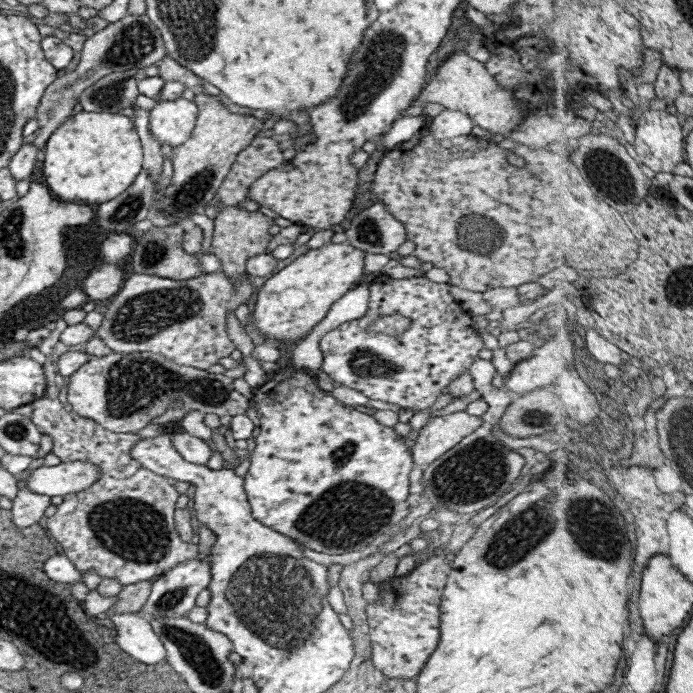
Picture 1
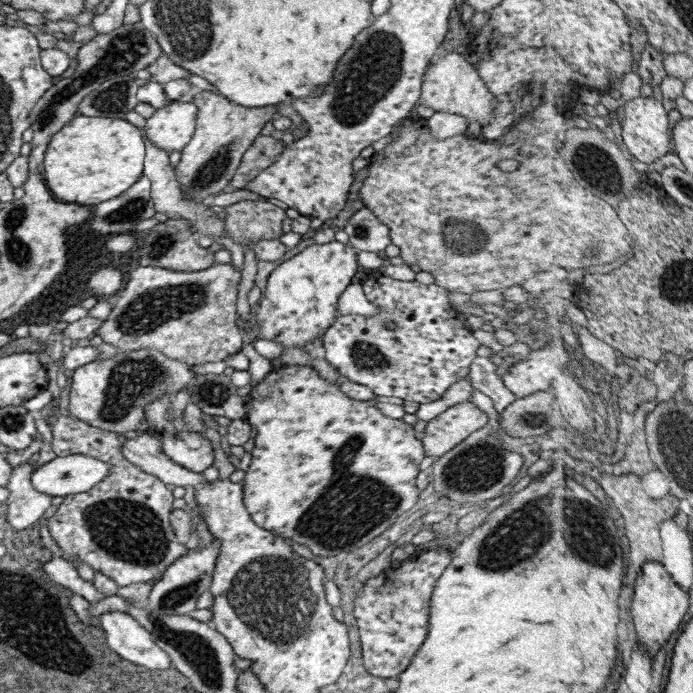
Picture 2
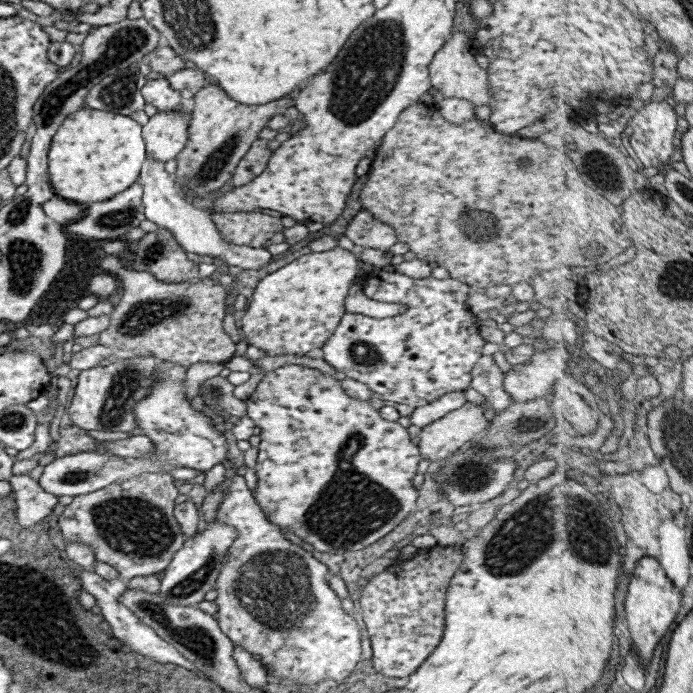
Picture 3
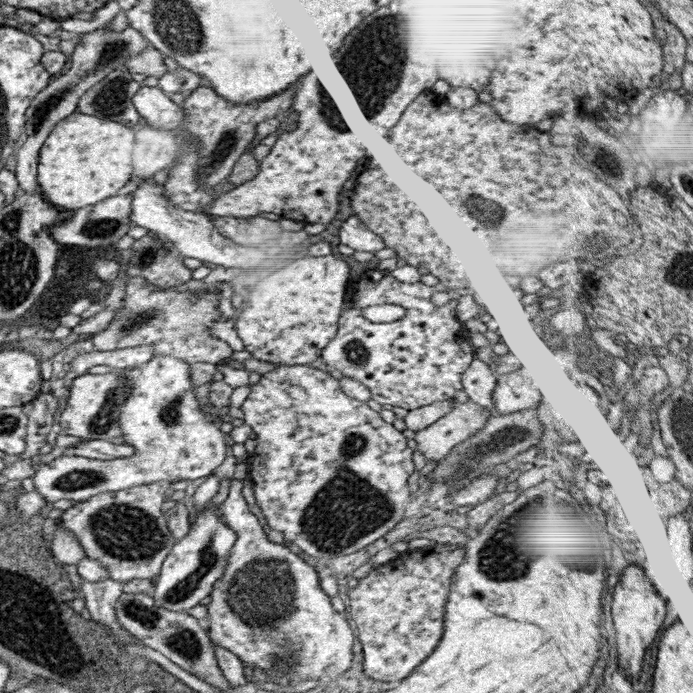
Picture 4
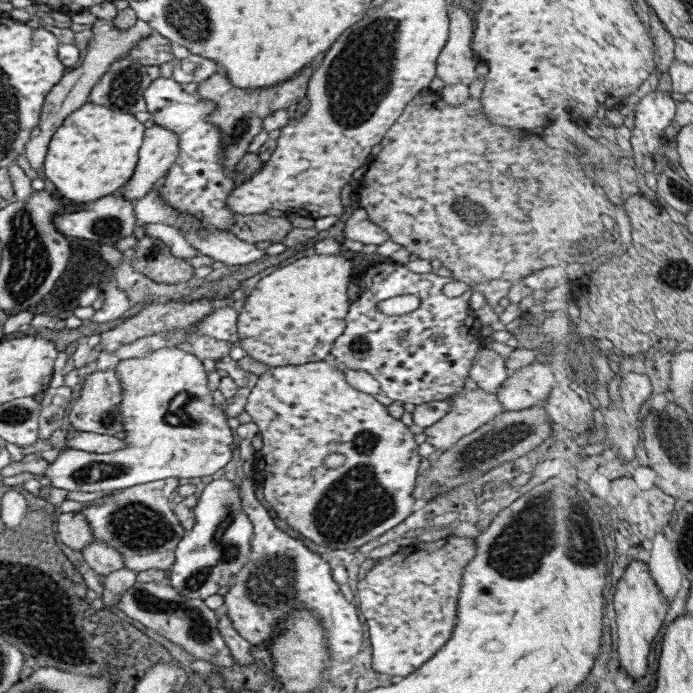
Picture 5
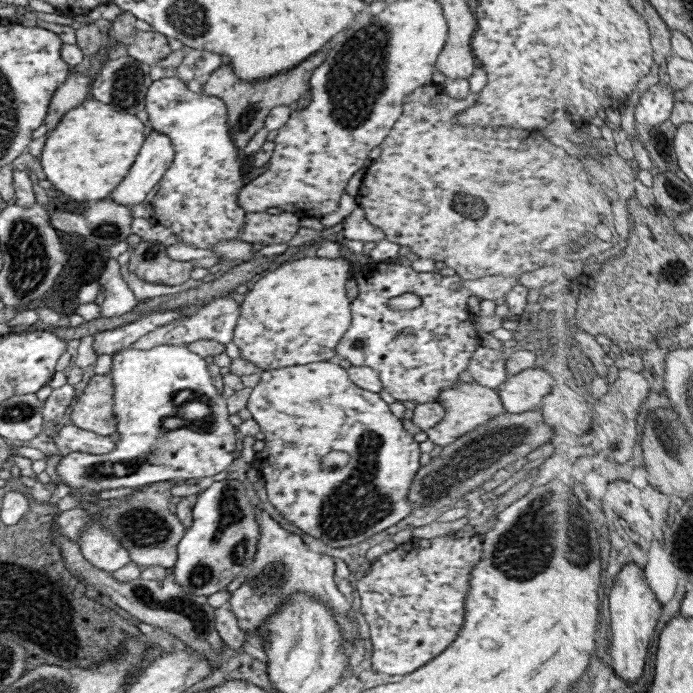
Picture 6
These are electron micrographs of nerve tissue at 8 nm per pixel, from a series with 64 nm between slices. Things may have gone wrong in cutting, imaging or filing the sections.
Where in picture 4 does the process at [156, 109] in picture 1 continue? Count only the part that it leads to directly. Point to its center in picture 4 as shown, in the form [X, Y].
[153, 150]

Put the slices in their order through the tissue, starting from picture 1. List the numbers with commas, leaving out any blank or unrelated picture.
1, 2, 3, 4, 5, 6

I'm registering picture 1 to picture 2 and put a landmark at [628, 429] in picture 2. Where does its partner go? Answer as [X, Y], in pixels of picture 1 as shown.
[634, 425]

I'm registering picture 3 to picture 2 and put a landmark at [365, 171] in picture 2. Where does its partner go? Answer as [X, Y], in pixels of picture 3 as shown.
[371, 169]

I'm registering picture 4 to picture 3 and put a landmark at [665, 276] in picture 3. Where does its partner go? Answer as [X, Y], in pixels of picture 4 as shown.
[674, 270]

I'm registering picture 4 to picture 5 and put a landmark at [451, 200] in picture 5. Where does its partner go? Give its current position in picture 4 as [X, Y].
[461, 194]

